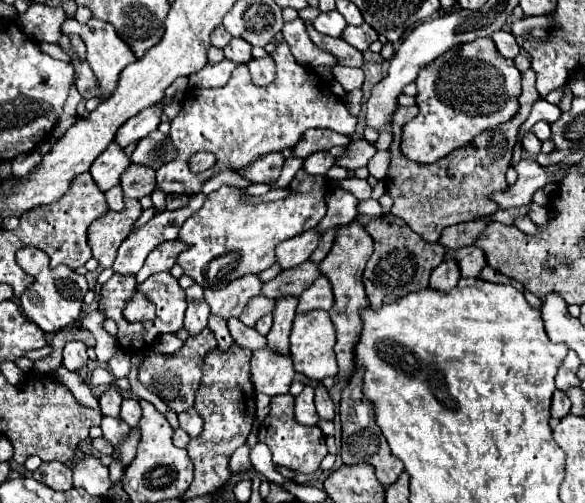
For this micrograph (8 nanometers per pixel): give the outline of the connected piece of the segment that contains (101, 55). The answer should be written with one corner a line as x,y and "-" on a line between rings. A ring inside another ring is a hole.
67,19
63,25
61,25
61,31
63,35
71,35
71,33
77,33
85,45
87,45
87,63
89,67
93,69
95,77
97,77
97,89
99,89
99,97
101,99
107,99
115,87
117,87
117,79
119,79
119,73
131,63
135,61
135,55
131,53
131,49
127,49
127,45
123,45
123,39
117,37
115,33
115,27
111,23
105,23
105,21
99,21
99,19
91,19
87,25
81,25
77,23
75,19

